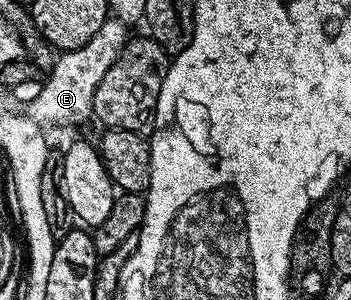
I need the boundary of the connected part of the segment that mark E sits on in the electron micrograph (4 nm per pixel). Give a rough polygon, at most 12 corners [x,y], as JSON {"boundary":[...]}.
{"boundary":[[111,17],[62,52],[24,116],[77,125],[129,39]]}

